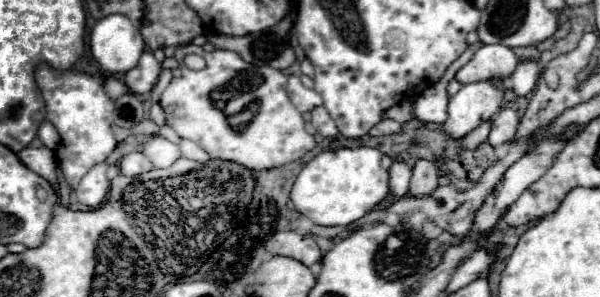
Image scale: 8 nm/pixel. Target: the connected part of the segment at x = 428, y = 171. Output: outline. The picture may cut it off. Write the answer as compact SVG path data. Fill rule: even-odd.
M416 160L412 168L412 180L410 180L410 194L412 196L424 196L438 188L438 170L434 162L430 160Z

